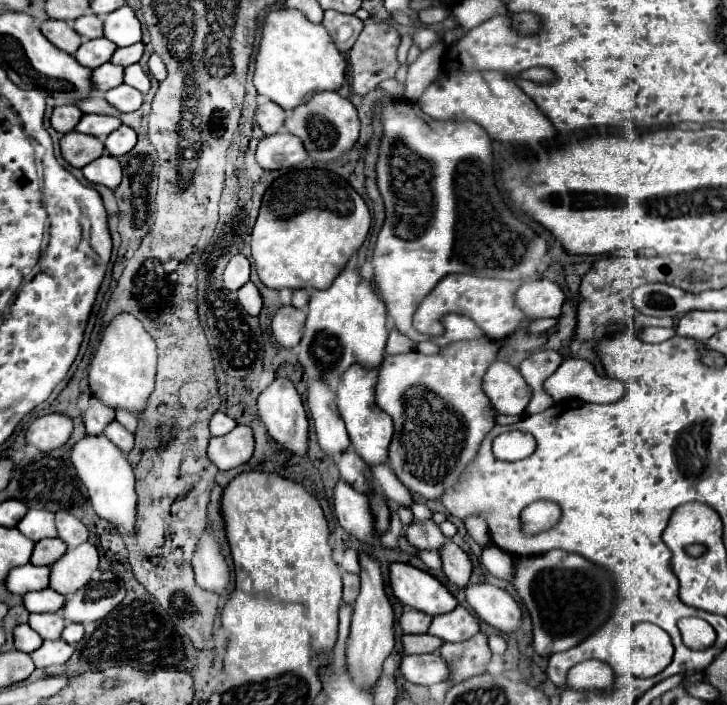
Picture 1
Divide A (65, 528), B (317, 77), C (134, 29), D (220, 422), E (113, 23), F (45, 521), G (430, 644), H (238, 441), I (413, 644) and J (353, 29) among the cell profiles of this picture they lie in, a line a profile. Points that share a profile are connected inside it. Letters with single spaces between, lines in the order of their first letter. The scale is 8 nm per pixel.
A
B
C E
D
F
G I
H
J

